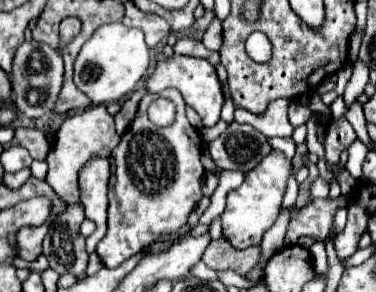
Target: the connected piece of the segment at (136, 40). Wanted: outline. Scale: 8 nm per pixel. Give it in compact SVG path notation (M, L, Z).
M124 23L102 25L80 49L74 63L74 83L76 87L94 103L104 105L118 101L134 89L134 85L144 77L148 69L148 45L140 29L130 29Z

